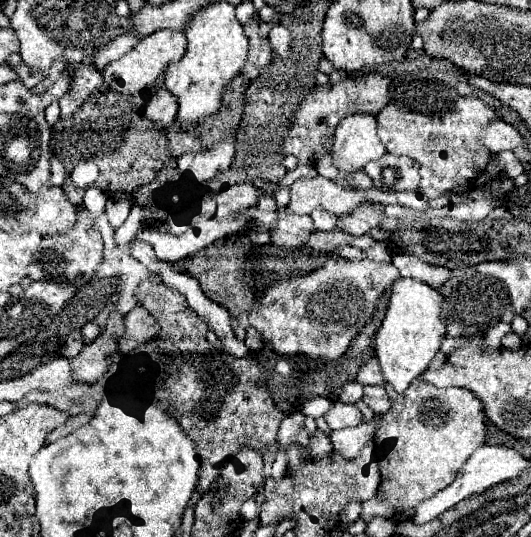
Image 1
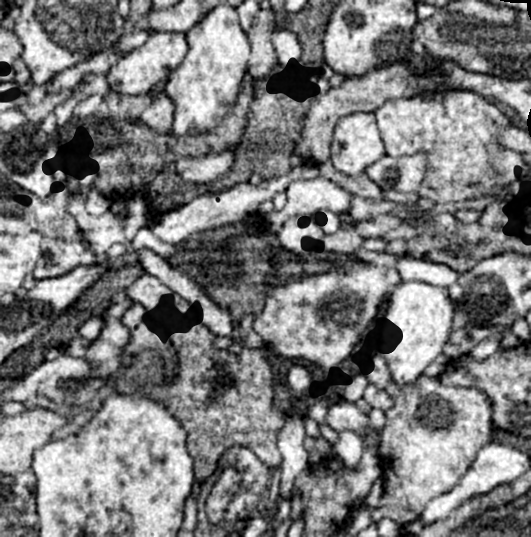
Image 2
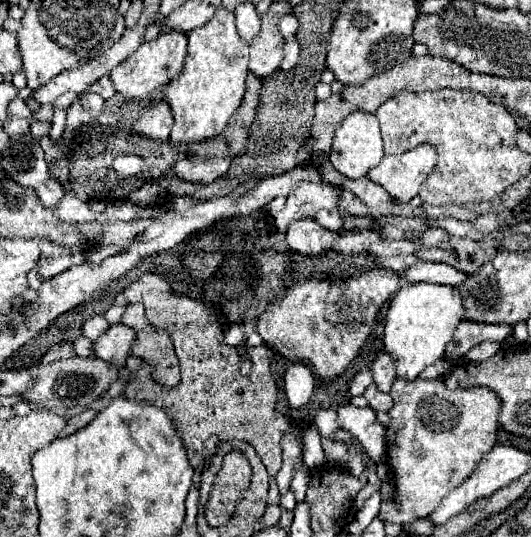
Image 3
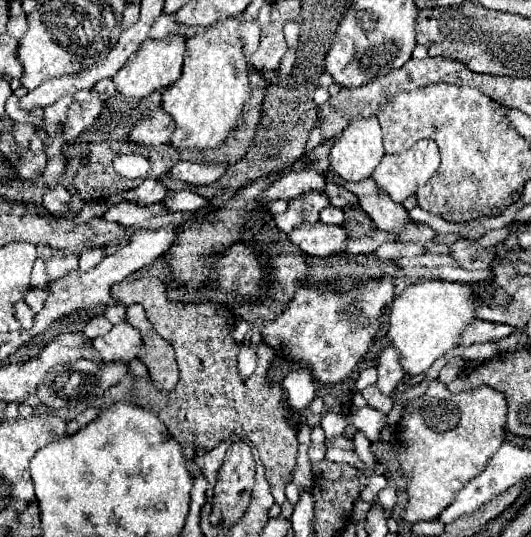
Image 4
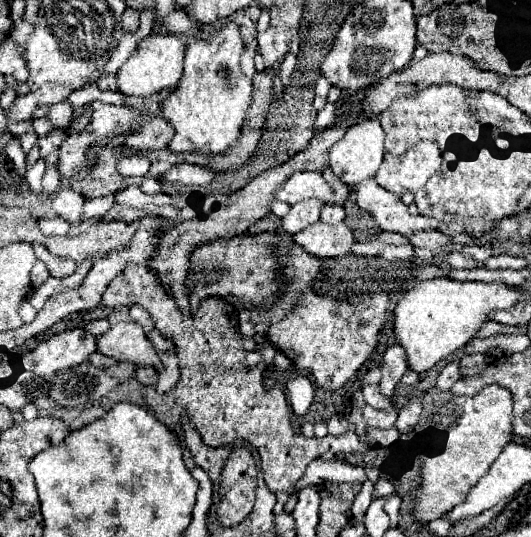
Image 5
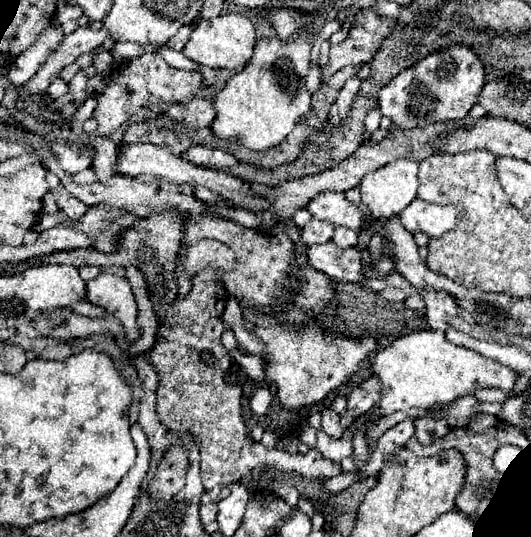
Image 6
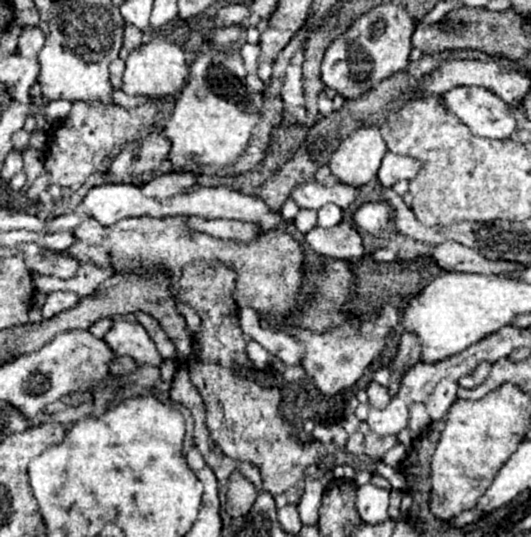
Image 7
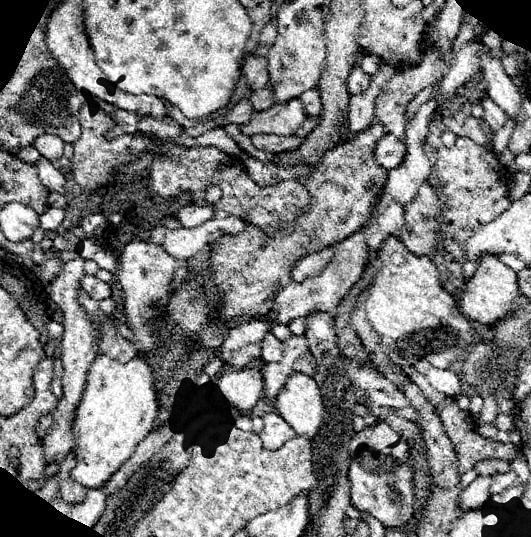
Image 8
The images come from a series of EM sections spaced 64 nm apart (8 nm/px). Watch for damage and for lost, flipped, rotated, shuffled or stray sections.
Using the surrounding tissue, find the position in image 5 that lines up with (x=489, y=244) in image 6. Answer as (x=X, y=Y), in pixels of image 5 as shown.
(x=470, y=176)

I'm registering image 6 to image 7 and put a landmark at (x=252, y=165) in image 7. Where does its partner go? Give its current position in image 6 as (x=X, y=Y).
(x=285, y=166)

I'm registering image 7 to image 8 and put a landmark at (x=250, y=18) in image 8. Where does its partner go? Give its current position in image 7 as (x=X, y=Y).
(x=69, y=425)

